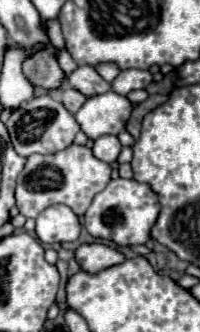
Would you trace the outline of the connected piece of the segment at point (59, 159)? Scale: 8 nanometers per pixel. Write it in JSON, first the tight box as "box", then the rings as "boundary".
{"box":[16,144,110,218],"boundary":[[[70,144],[54,154],[34,154],[26,158],[26,166],[18,176],[16,206],[26,218],[36,218],[52,204],[66,204],[78,216],[84,216],[92,198],[110,182],[110,166],[98,160],[88,146]]]}

